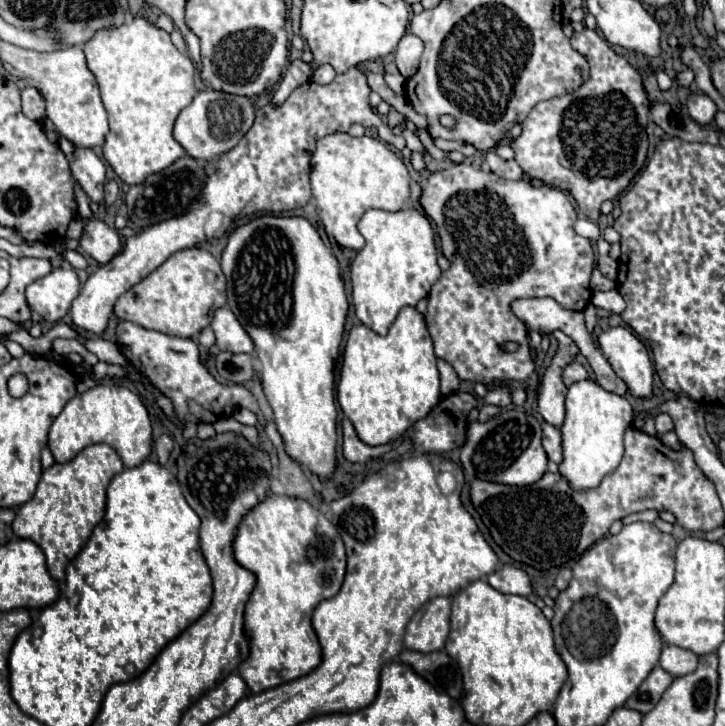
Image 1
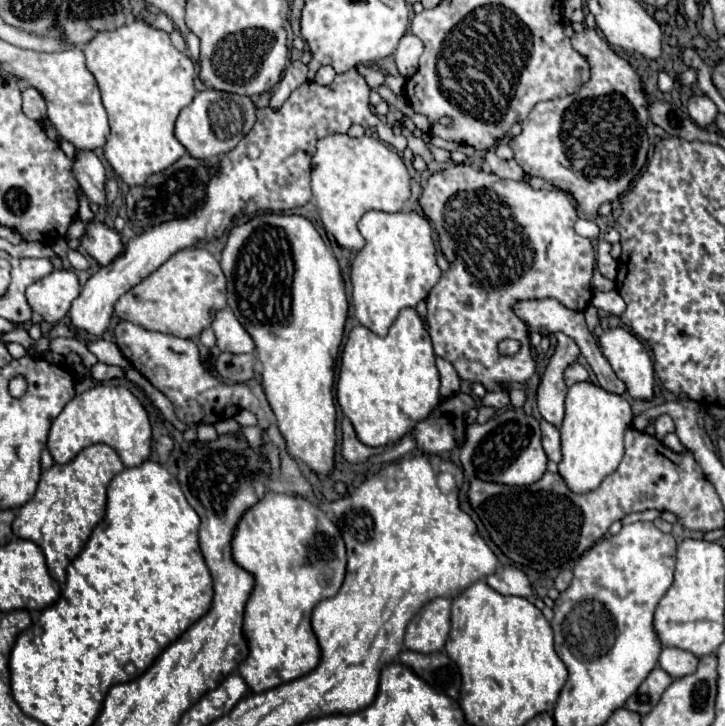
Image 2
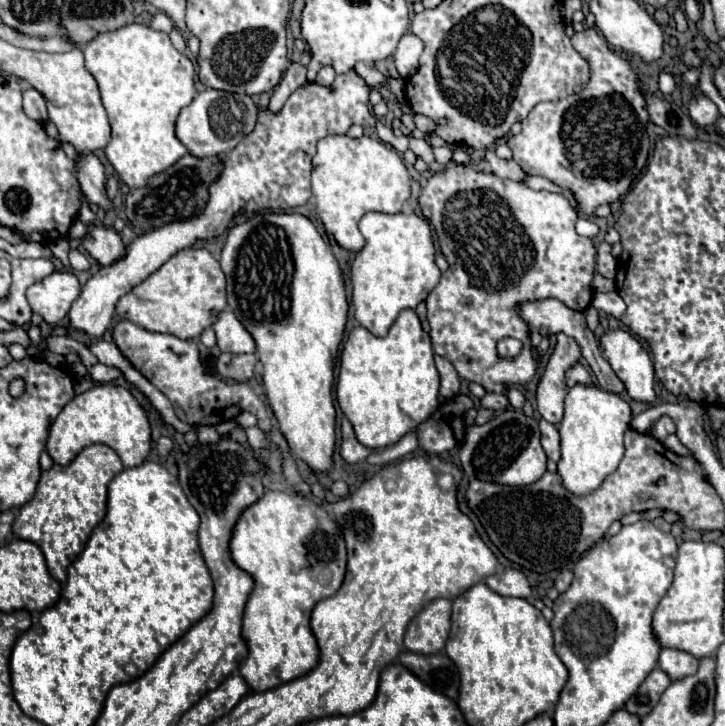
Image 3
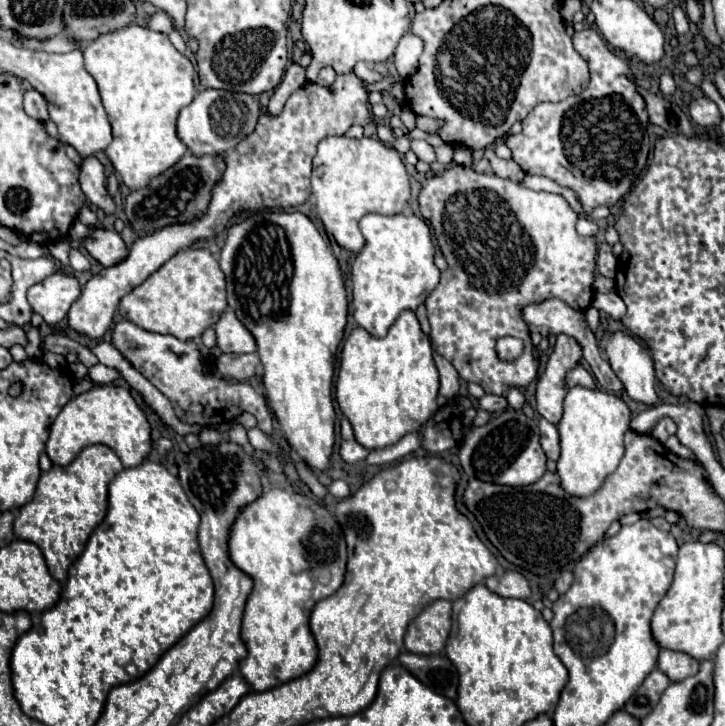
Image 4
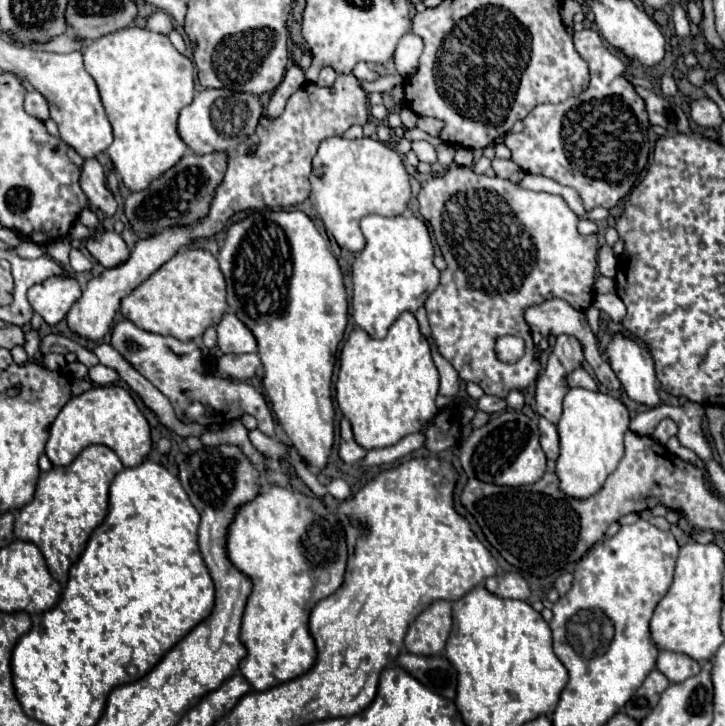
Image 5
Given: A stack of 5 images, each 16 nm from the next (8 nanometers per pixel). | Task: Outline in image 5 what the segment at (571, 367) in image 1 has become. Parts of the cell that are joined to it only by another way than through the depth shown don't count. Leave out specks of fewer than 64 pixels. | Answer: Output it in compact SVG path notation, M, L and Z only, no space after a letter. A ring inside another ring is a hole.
M578 368L578 370L574 370L572 374L568 374L568 386L570 386L570 388L580 386L580 388L588 388L588 390L598 390L596 380L594 380L584 368Z

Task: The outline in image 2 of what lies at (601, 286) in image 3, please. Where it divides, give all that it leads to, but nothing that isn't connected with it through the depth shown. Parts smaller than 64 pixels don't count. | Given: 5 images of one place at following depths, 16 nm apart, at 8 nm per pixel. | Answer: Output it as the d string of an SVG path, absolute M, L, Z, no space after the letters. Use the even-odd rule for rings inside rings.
M596 270L596 272L594 272L594 278L592 278L592 288L594 288L594 290L600 290L600 292L608 292L608 290L614 290L616 284L614 284L612 280L604 278L604 276Z

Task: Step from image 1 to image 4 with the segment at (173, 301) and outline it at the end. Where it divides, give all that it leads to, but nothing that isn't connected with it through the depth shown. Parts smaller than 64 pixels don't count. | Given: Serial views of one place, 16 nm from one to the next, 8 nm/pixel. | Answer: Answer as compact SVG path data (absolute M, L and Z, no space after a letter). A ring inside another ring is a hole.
M184 248L148 280L124 296L118 312L122 318L148 332L170 334L178 340L192 340L202 336L208 326L214 326L220 314L226 312L226 306L226 280L218 260L204 248Z

